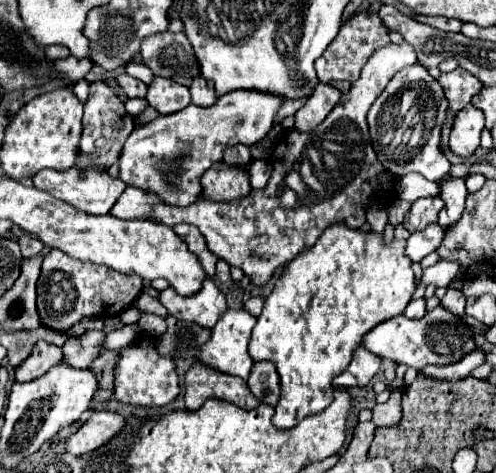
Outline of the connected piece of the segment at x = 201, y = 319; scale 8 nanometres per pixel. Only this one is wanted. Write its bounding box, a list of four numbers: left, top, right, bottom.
[159,279,227,329]

